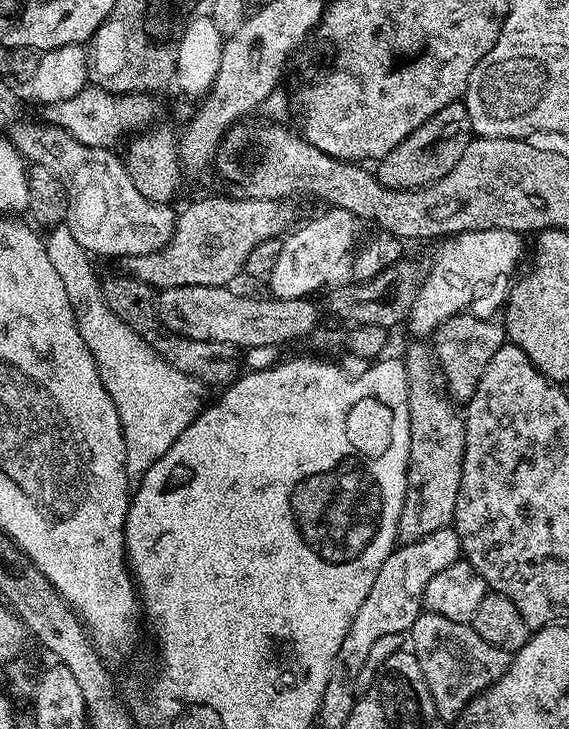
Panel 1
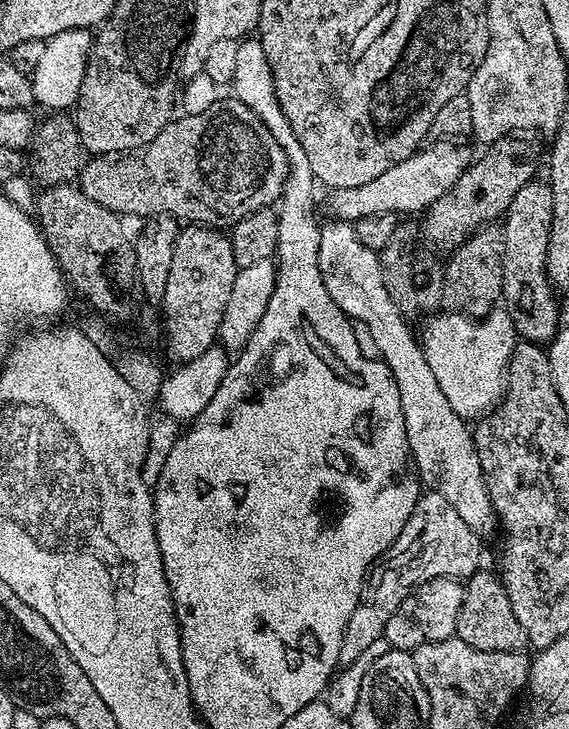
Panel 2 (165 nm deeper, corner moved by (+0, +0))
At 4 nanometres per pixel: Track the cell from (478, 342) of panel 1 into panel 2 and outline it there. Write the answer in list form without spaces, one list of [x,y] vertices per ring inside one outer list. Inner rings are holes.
[[[499,227],[480,228],[468,239],[450,252],[444,270],[443,307],[449,312],[463,312],[473,318],[488,315],[497,307],[504,290],[504,241]]]

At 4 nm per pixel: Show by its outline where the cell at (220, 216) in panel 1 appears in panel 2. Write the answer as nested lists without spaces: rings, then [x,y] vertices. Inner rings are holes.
[[[444,138],[435,142],[437,144],[425,143],[410,158],[390,166],[390,170],[378,174],[378,178],[373,178],[362,186],[335,189],[328,200],[329,206],[336,211],[333,212],[335,219],[355,222],[369,218],[404,216],[407,212],[424,214],[432,203],[437,202],[458,182],[470,163],[470,155],[460,142],[449,142]]]

